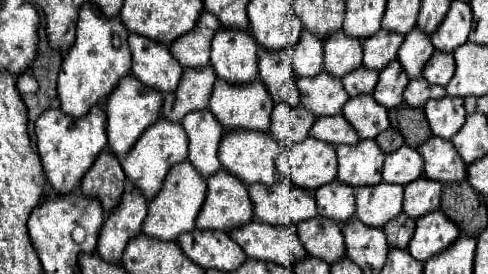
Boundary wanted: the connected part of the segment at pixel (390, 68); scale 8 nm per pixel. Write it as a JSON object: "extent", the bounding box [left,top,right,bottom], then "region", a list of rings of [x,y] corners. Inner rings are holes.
{"extent":[374,60,408,108],"region":[[[392,60],[388,66],[384,66],[384,70],[380,70],[378,84],[374,90],[376,102],[386,108],[400,106],[406,84],[408,84],[408,76],[404,74],[404,68],[400,66],[398,60]]]}

